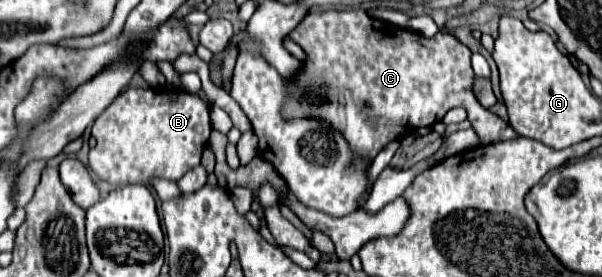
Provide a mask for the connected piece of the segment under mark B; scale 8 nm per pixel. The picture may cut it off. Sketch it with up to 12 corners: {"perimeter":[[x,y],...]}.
{"perimeter":[[131,87],[93,123],[89,167],[117,187],[201,163],[209,105]]}

